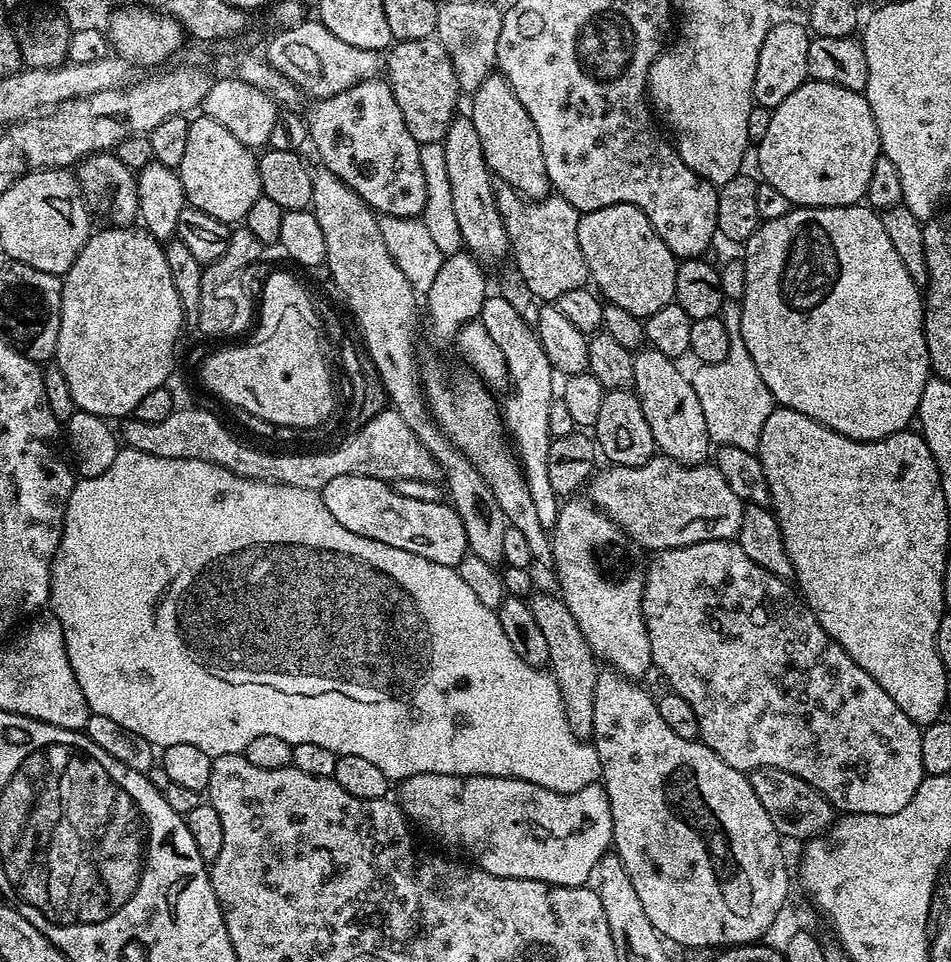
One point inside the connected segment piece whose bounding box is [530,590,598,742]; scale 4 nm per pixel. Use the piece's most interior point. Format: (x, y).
(574, 666)

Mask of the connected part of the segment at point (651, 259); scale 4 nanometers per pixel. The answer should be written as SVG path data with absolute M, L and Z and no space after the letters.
M615 204L583 213L578 222L578 246L582 246L595 291L607 303L622 306L622 310L630 310L637 318L646 318L675 301L678 258L658 238L642 210L629 204Z

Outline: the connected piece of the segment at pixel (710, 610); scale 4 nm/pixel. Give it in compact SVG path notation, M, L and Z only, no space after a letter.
M735 539L662 548L653 556L656 557L646 564L642 594L642 614L650 638L652 662L655 671L660 671L668 679L667 687L682 698L686 698L686 702L690 702L694 715L698 718L699 739L707 748L714 750L714 754L718 754L722 762L734 766L745 774L751 774L755 768L786 770L814 786L832 803L833 809L844 814L857 812L885 816L898 814L898 810L907 806L925 778L920 741L921 725L906 718L906 714L898 710L894 698L890 698L890 694L886 694L886 690L882 690L882 686L878 686L878 682L874 682L874 678L870 678L870 674L866 674L866 670L862 670L862 666L858 666L858 662L854 662L854 658L850 658L850 654L846 654L842 646L838 646L838 642L829 638L808 605L785 581L762 570L762 566L758 566L758 562L753 562Z

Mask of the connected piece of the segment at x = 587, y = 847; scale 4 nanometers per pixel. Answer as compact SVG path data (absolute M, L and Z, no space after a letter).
M414 774L410 778L399 781L400 797L398 803L404 815L417 829L429 832L440 844L453 848L461 857L470 858L471 863L477 868L486 870L495 876L502 878L522 878L523 880L541 880L547 884L561 884L578 888L587 885L593 879L596 863L609 855L612 848L612 815L610 814L610 802L603 783L597 782L586 786L577 792L551 792L534 782L518 780L515 776L455 776L454 774Z

